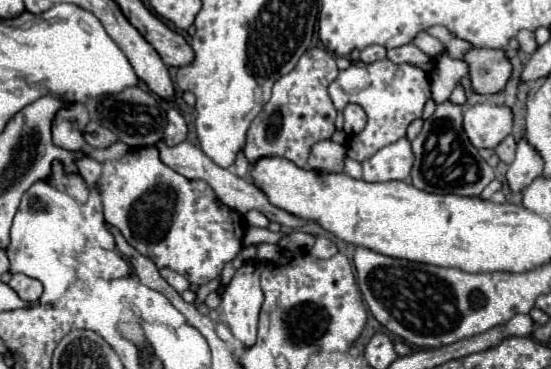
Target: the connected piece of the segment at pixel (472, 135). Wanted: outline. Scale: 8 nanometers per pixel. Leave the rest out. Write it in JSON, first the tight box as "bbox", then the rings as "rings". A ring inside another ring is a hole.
{"bbox":[462,103,512,149],"rings":[[[478,103],[464,111],[462,125],[474,147],[492,149],[512,131],[512,111],[500,105]]]}

